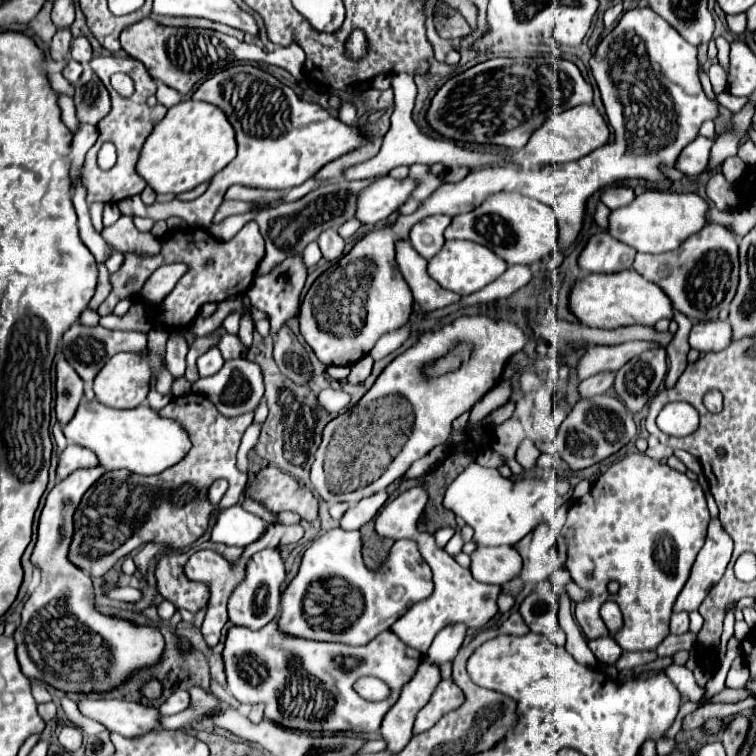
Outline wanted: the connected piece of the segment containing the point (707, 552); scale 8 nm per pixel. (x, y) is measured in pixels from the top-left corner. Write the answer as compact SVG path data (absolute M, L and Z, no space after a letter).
M712 518L708 526L708 536L702 550L696 556L690 578L682 588L674 612L698 610L702 600L708 596L710 588L722 578L732 556L732 540L722 528L720 518Z

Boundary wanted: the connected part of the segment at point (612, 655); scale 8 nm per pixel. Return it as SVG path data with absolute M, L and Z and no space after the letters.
M604 636L604 638L596 638L596 640L588 640L590 650L594 652L594 656L606 664L616 664L616 660L622 654L622 648L618 646L618 642L612 636Z

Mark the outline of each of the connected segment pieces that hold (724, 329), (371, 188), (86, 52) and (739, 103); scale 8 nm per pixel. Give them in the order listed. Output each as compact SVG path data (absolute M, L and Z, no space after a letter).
M720 320L700 322L692 326L688 334L688 344L698 352L720 352L730 344L730 324Z
M382 176L376 182L368 184L362 192L358 192L358 208L354 218L362 224L376 224L386 220L392 212L396 212L408 198L414 188L414 180L394 180L390 176Z
M74 38L72 42L72 58L80 64L88 64L92 60L92 46L86 38Z
M720 92L720 94L718 94L718 102L720 102L720 106L728 108L730 112L738 112L748 100L746 100L746 98L736 98L736 96L728 94L728 92Z

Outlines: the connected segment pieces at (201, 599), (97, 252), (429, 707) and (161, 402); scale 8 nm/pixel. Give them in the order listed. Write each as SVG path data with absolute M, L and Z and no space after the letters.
M196 548L162 556L154 570L156 588L160 596L172 602L176 608L186 608L192 614L206 608L210 596L210 588L206 588L202 582L192 582L184 576L184 564L194 552Z
M78 180L78 188L72 196L72 204L76 208L76 216L78 216L78 228L80 228L80 238L82 242L86 244L86 248L96 256L96 264L102 264L106 262L114 248L100 236L100 234L94 234L94 228L90 224L90 212L88 212L88 204L86 204L86 198L84 198L84 186L82 186L82 180Z
M452 678L442 680L438 684L438 688L434 690L430 702L418 712L416 724L414 724L414 734L420 734L420 732L426 732L428 728L432 728L446 712L452 712L462 702L464 702L462 690L452 682Z
M150 390L150 394L146 396L146 404L148 404L150 408L154 408L154 410L164 408L170 400L172 400L172 396L162 396L162 394L160 394L160 392L156 392L156 390L154 390L154 392Z

